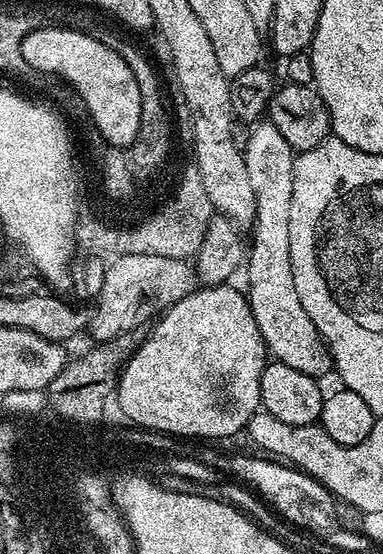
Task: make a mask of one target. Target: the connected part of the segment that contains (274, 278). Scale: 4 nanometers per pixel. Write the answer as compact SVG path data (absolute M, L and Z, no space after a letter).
M257 122L250 127L249 138L243 151L247 179L251 181L251 190L255 190L255 214L251 221L253 244L251 240L247 248L247 267L243 272L243 277L245 276L246 282L249 283L249 309L259 326L259 334L265 340L268 355L276 363L292 366L293 369L299 370L299 374L321 378L325 371L333 368L333 358L329 355L329 347L319 334L315 322L311 322L307 310L303 310L303 302L299 302L299 294L295 291L295 274L291 274L291 198L295 182L295 153L291 146L287 146L287 138L283 138L283 134L279 134L279 130L268 122Z

